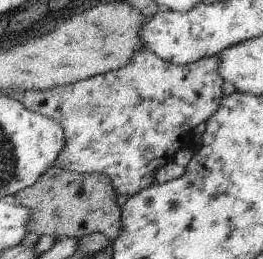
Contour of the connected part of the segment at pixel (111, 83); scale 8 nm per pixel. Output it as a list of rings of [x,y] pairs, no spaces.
[[[144,48],[140,49],[140,52],[135,52],[135,55],[132,55],[131,62],[121,69],[96,75],[92,78],[87,78],[69,85],[60,85],[51,90],[27,90],[22,103],[32,112],[50,117],[52,120],[60,123],[64,128],[64,132],[66,133],[66,146],[59,154],[59,158],[55,160],[56,167],[72,173],[100,173],[106,176],[106,178],[111,179],[111,183],[114,185],[115,191],[118,194],[128,194],[132,196],[138,191],[142,191],[154,184],[156,171],[165,164],[174,161],[174,154],[182,149],[184,142],[186,142],[186,136],[190,134],[190,130],[194,130],[194,128],[196,128],[198,124],[202,124],[202,122],[207,122],[218,110],[220,100],[222,100],[222,84],[224,84],[224,82],[222,82],[222,74],[219,72],[220,66],[222,66],[222,60],[218,55],[206,56],[189,65],[177,65],[162,60],[155,52]]]

